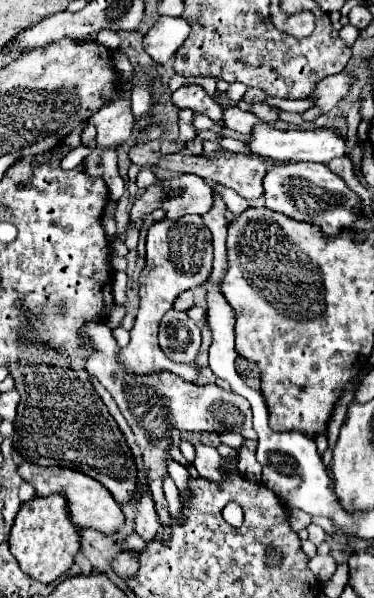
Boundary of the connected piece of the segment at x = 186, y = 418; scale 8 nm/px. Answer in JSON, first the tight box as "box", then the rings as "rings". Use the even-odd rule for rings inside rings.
{"box":[82,322,256,538],"rings":[[[90,322],[86,328],[82,328],[82,340],[94,348],[94,352],[86,358],[86,372],[94,376],[116,400],[122,416],[126,418],[128,426],[132,428],[132,434],[136,438],[138,448],[142,450],[142,462],[144,470],[148,474],[148,486],[155,502],[158,518],[162,524],[162,536],[170,538],[170,512],[162,489],[162,478],[166,476],[166,456],[170,440],[170,428],[176,426],[178,430],[186,432],[226,432],[234,430],[242,434],[246,440],[254,440],[256,432],[252,430],[252,412],[246,398],[236,396],[232,392],[222,390],[216,384],[196,386],[192,382],[186,382],[170,372],[150,374],[150,376],[130,376],[122,370],[118,364],[118,344],[110,334],[110,328],[104,322]],[[216,406],[224,406],[226,412],[236,416],[236,424],[228,424],[228,420],[220,420],[218,416],[212,416],[212,410]]]}

